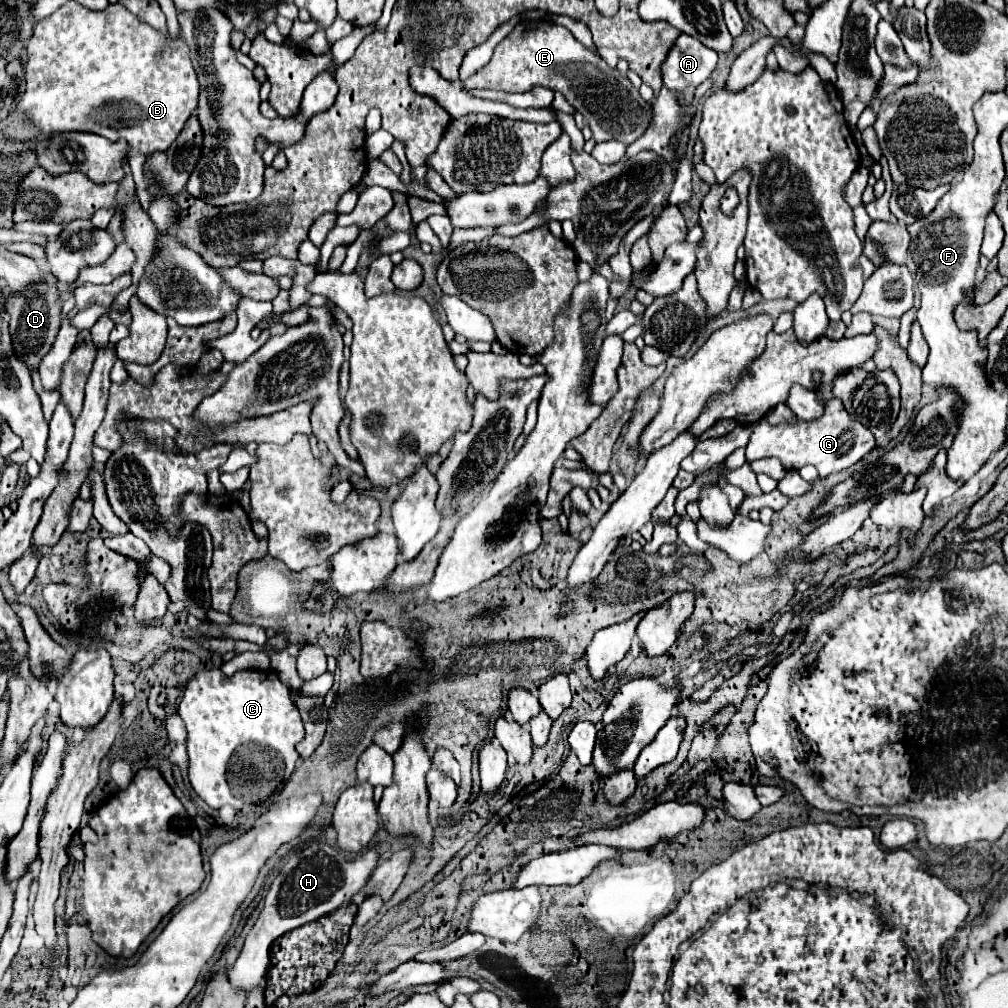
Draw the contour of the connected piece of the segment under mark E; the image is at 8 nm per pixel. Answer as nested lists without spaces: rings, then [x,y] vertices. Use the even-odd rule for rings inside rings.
[[[550,20],[518,22],[496,46],[490,64],[462,84],[468,92],[474,88],[528,92],[538,84],[558,90],[578,112],[582,112],[596,142],[614,138],[628,146],[638,140],[652,122],[652,104],[640,96],[638,88],[634,88],[632,82],[616,68],[610,68],[596,52],[584,48],[572,32]]]

